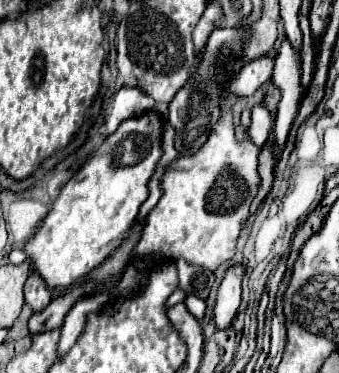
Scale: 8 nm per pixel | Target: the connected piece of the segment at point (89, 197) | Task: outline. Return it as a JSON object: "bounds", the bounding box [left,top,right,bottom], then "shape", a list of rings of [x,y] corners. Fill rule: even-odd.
{"bounds":[24,111,164,291],"shape":[[[156,111],[126,119],[112,135],[106,137],[98,151],[64,185],[40,229],[24,245],[34,271],[44,279],[50,291],[58,287],[72,287],[76,279],[86,277],[122,243],[124,233],[136,221],[140,205],[148,199],[148,179],[152,177],[154,167],[162,155],[162,125],[164,121]],[[130,133],[144,135],[150,143],[150,149],[146,157],[138,159],[136,165],[122,167],[114,163],[114,151]]]}

